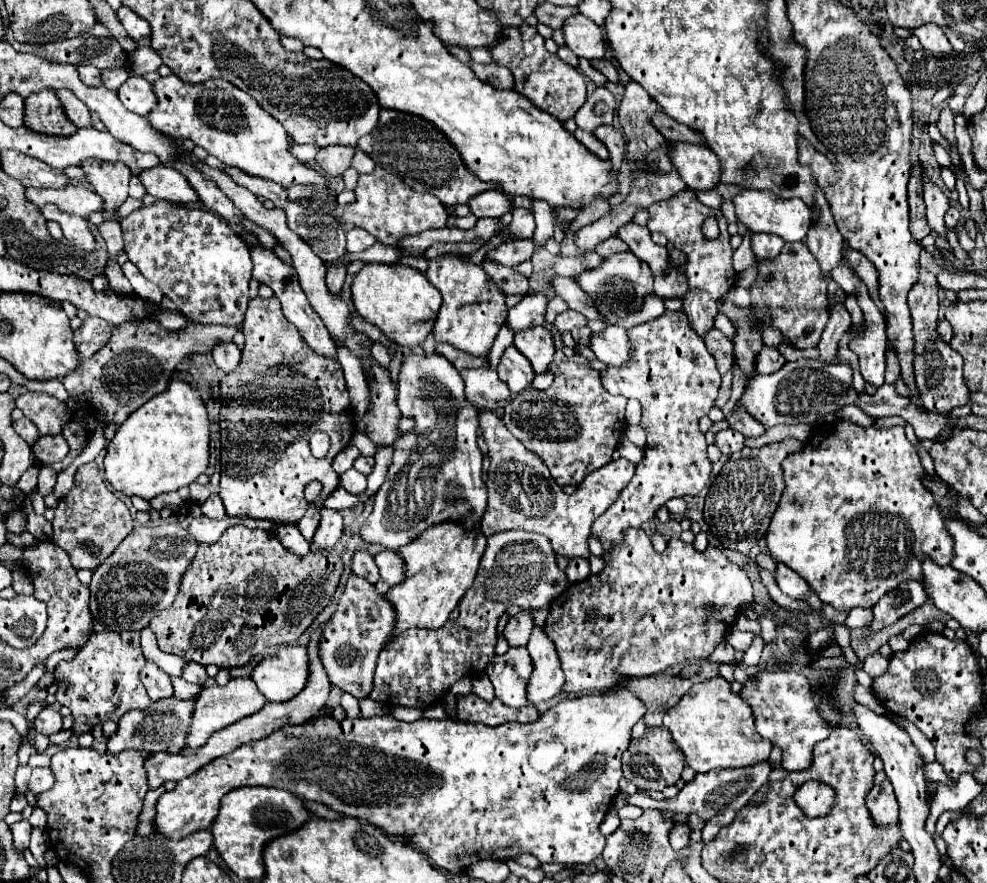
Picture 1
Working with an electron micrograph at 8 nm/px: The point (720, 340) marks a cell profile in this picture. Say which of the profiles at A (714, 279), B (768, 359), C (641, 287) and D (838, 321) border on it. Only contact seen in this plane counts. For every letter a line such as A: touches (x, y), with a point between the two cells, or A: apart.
A: apart
B: apart
C: apart
D: apart

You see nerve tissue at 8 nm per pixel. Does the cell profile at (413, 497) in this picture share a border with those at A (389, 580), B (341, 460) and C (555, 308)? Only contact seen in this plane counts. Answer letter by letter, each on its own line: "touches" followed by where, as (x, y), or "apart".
A: touches (391, 550)
B: apart
C: apart

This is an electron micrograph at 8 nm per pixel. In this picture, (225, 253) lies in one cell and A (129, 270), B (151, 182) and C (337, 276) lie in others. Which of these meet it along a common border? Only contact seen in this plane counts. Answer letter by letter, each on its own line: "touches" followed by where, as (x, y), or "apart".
A: touches (146, 277)
B: touches (170, 201)
C: apart

